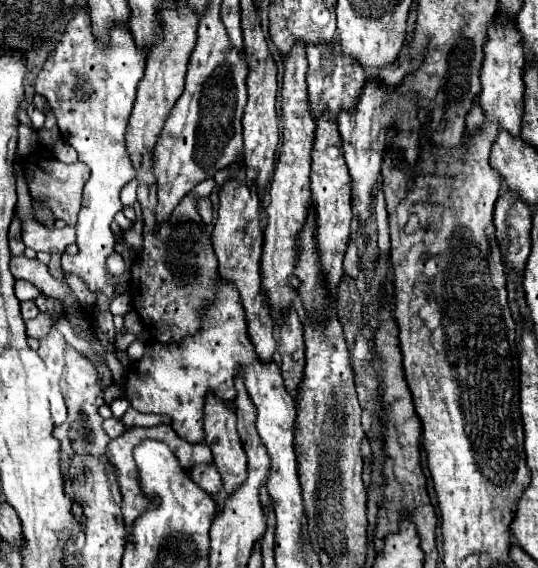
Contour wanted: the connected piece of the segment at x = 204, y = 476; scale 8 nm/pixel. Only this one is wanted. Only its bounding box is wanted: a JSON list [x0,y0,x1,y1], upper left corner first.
[190,464,222,496]

